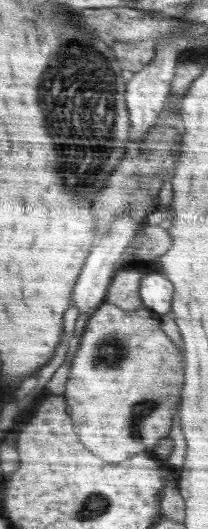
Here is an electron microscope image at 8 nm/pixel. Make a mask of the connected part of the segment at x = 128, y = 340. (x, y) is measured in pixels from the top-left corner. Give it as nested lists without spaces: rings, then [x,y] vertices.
[[[101,303],[85,325],[63,394],[67,406],[71,406],[71,414],[75,414],[74,428],[79,430],[79,438],[87,442],[87,450],[95,450],[99,458],[107,458],[106,462],[119,464],[139,452],[155,448],[155,444],[171,432],[173,416],[180,408],[186,383],[184,357],[181,349],[161,330],[159,320],[151,318],[149,309],[141,308],[131,313],[114,303]]]

